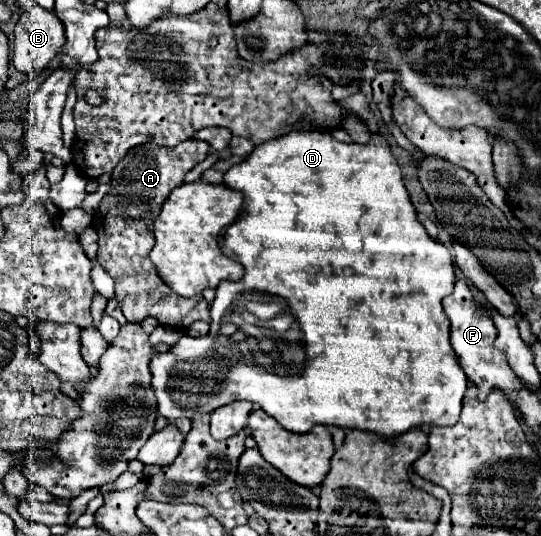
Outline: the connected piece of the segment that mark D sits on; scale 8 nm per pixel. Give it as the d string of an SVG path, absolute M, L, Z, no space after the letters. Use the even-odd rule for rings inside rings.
M290 132L290 134L286 134L286 136L280 136L280 138L276 138L276 140L268 140L268 142L264 142L264 144L260 144L260 146L256 146L256 148L254 148L254 152L252 152L252 154L250 154L250 156L248 156L248 158L246 158L246 160L244 160L244 162L240 162L240 164L236 164L236 166L232 166L232 168L230 168L230 170L228 170L228 172L226 172L226 176L224 176L224 184L226 184L226 186L230 186L230 188L234 188L234 190L240 190L240 192L242 192L242 194L244 194L244 204L246 204L246 212L244 212L244 214L242 214L242 218L238 218L238 220L236 220L236 222L234 222L234 224L232 224L232 226L228 226L228 228L226 228L226 230L224 230L224 234L220 234L220 238L218 238L218 244L220 244L220 250L222 250L222 254L224 254L224 256L228 256L228 258L232 258L232 260L236 260L236 262L240 262L240 264L242 264L242 266L244 266L244 276L242 276L242 278L240 278L240 280L236 280L236 282L220 282L220 286L218 286L218 290L216 290L216 292L218 292L218 294L216 294L216 298L214 298L214 302L212 302L212 308L210 308L210 316L212 316L212 322L210 322L210 334L208 334L208 336L202 336L202 338L192 338L192 336L188 336L188 334L184 334L184 336L182 336L182 338L180 338L180 340L178 340L178 344L176 344L176 346L172 346L172 348L170 348L170 350L168 350L168 352L166 352L166 354L156 354L156 356L154 356L154 358L152 358L152 390L154 390L154 394L156 394L156 398L158 398L158 410L160 410L160 414L162 414L162 416L164 416L164 418L168 418L168 420L170 420L170 422L174 422L174 420L176 420L176 418L180 418L180 416L190 416L190 418L192 418L192 416L194 416L194 414L202 414L202 412L214 412L214 410L216 410L216 408L220 408L220 406L226 406L226 404L230 404L230 402L234 402L234 400L248 400L248 402L254 402L254 404L258 404L258 406L260 406L260 408L262 408L262 410L264 410L264 412L266 412L266 414L268 414L268 416L272 416L272 418L274 418L274 420L276 420L276 422L278 422L278 424L280 424L280 426L282 426L282 428L284 428L284 430L288 430L288 432L294 432L294 434L306 434L306 432L308 432L308 430L312 430L312 426L316 426L316 424L324 424L324 426L328 426L328 424L330 424L330 426L338 426L338 428L354 428L354 430L364 430L364 432L372 432L372 434L376 434L376 436L380 436L380 438L396 438L396 436L398 436L398 434L400 434L400 432L402 432L402 434L404 434L404 432L408 432L408 430L412 430L412 428L424 428L424 426L452 426L452 424L456 424L456 422L458 422L458 416L460 416L460 410L462 410L462 398L464 398L464 392L466 392L466 388L468 388L468 378L466 378L466 374L464 374L464 372L462 372L462 370L460 370L460 364L458 364L458 358L456 358L456 354L454 354L454 350L452 350L452 344L450 344L450 338L448 338L448 334L450 334L450 326L448 326L448 318L446 318L446 314L444 314L444 310L442 310L442 298L444 298L444 296L448 296L448 294L452 294L452 290L454 290L454 280L456 280L456 276L454 276L454 266L452 266L452 256L450 256L450 252L448 252L448 248L444 248L444 246L442 246L442 244L440 244L440 242L434 242L434 240L432 240L432 238L430 238L430 236L428 236L428 234L426 234L426 230L424 230L424 226L422 226L422 224L420 224L420 222L418 222L418 218L416 218L416 210L414 210L414 206L412 206L412 202L410 202L410 196L408 196L408 190L406 190L406 186L404 186L404 180L402 180L402 170L400 170L400 166L398 166L398 162L396 162L396 160L394 160L394 156L392 156L392 152L390 152L390 144L388 144L388 140L386 140L386 136L380 136L380 134L372 134L372 142L368 142L368 144L354 144L354 142L352 142L352 144L342 144L342 142L338 142L338 140L334 140L334 138L332 138L332 134L330 134L330 132ZM250 290L254 290L254 292L260 292L260 294L272 294L272 296L280 296L280 298L282 298L282 300L284 300L284 302L286 302L286 304L288 304L288 312L290 312L290 314L292 314L292 316L294 316L294 318L296 318L296 322L298 322L298 336L296 336L296 334L292 334L292 332L288 332L288 338L286 338L286 340L284 340L284 342L288 342L288 344L282 344L282 370L264 370L264 366L252 366L252 364L244 364L244 362L240 362L240 364L236 364L236 366L234 366L234 368L236 368L236 370L230 370L230 368L232 368L232 362L230 362L230 360L226 360L226 362L224 362L224 356L220 356L220 352L218 352L218 346L216 346L216 344L218 344L218 338L220 338L220 326L222 326L222 324L224 324L224 318L226 318L226 316L228 316L228 314L232 314L232 306L234 306L234 300L236 300L236 298L238 298L238 296L240 296L240 294L244 294L244 292L250 292ZM200 358L208 358L208 360L210 360L210 364L212 364L212 362L216 362L216 360L218 360L218 362L224 362L224 370L222 370L222 372L218 372L218 374L216 374L216 370L218 370L218 368L216 368L216 366L214 366L214 368L212 368L212 366L210 366L210 370L214 370L214 372L212 372L212 374L214 374L214 376L212 376L212 378L214 378L214 380L222 380L222 382L218 382L218 386L220 386L220 388L218 388L218 390L214 390L214 392L210 392L210 390L200 390L200 388L196 388L196 386L198 386L198 380L200 380L200 382L208 382L208 372L200 372L200 378L198 378L198 376L194 376L194 372L190 372L190 370L178 370L178 364L180 364L180 362L196 362L196 360L200 360Z

